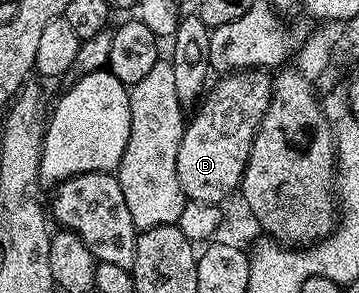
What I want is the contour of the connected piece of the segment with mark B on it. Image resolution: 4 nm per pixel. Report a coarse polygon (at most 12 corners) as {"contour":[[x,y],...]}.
{"contour":[[261,69],[222,76],[188,118],[189,201],[238,192],[273,98]]}

